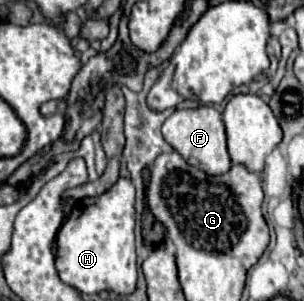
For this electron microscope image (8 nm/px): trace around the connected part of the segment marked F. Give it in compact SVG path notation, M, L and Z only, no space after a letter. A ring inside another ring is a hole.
M198 106L194 110L174 110L174 114L162 124L162 136L188 164L194 164L194 168L202 168L210 176L220 176L232 166L226 150L226 130L222 114L212 106Z

